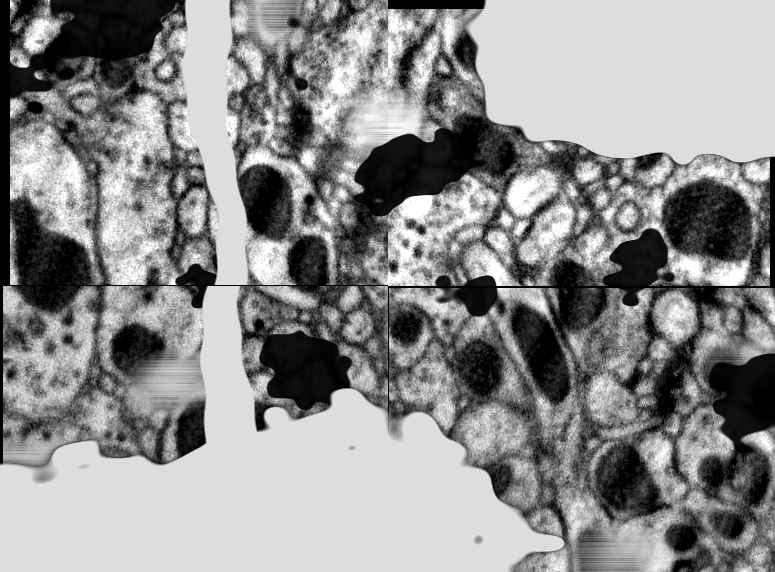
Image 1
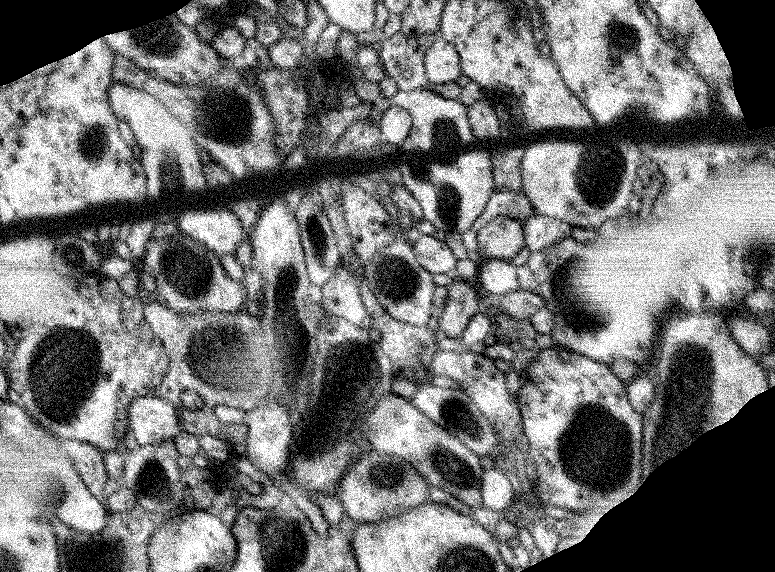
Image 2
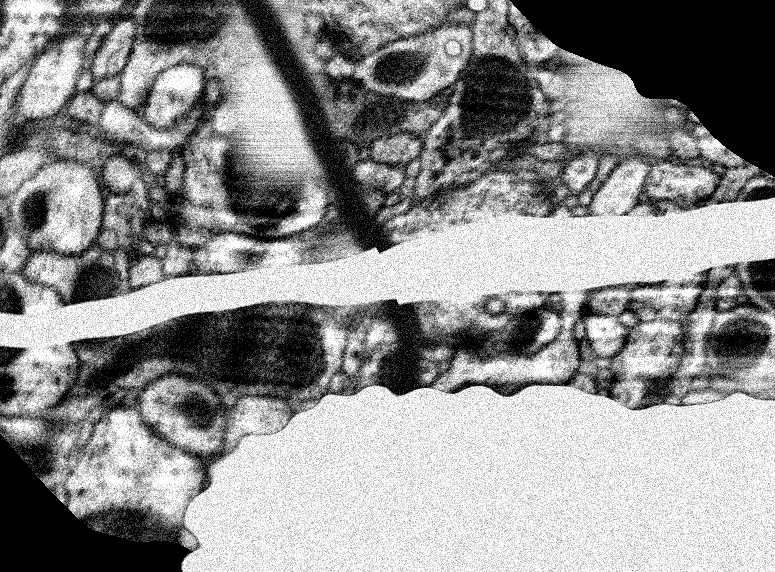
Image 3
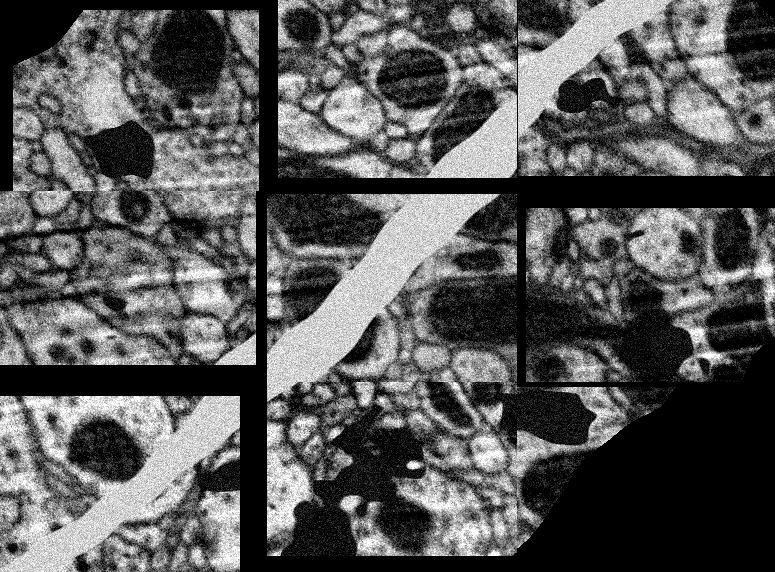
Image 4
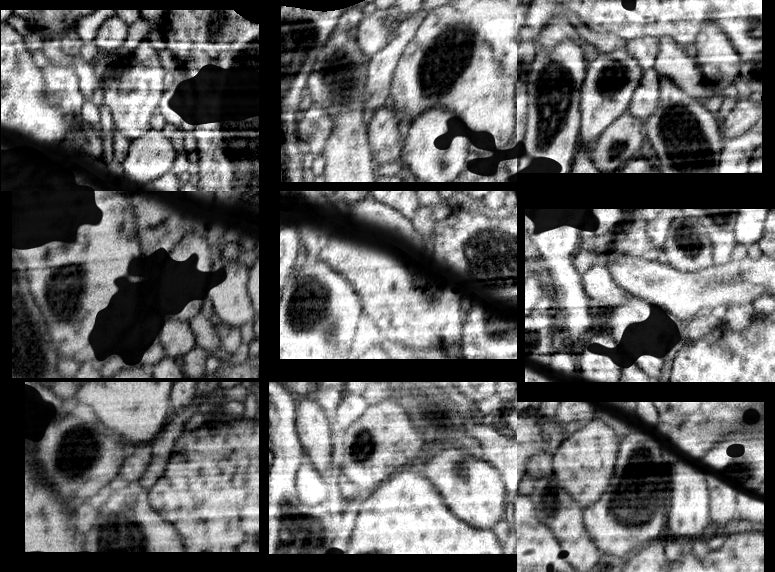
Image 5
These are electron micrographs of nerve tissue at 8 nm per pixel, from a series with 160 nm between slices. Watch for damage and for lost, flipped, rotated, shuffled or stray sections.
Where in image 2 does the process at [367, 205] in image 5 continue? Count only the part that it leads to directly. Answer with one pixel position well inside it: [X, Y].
[220, 230]

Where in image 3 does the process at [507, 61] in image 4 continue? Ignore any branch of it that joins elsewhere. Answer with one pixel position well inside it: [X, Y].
[118, 125]

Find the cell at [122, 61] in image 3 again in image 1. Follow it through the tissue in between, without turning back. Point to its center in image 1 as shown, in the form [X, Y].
[756, 330]

